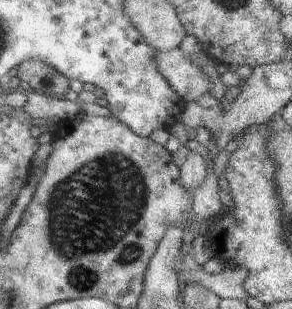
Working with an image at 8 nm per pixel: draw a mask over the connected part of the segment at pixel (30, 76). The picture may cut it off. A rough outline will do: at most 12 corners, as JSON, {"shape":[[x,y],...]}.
{"shape":[[39,60],[24,61],[17,77],[36,92],[63,97],[69,79]]}

